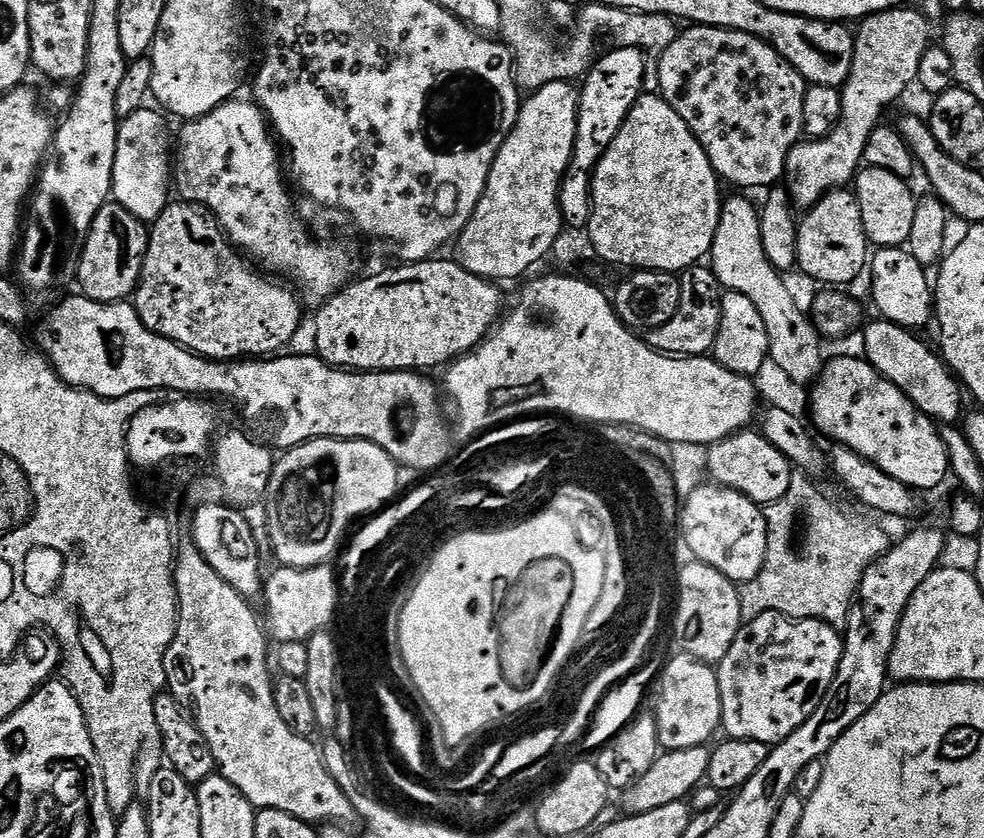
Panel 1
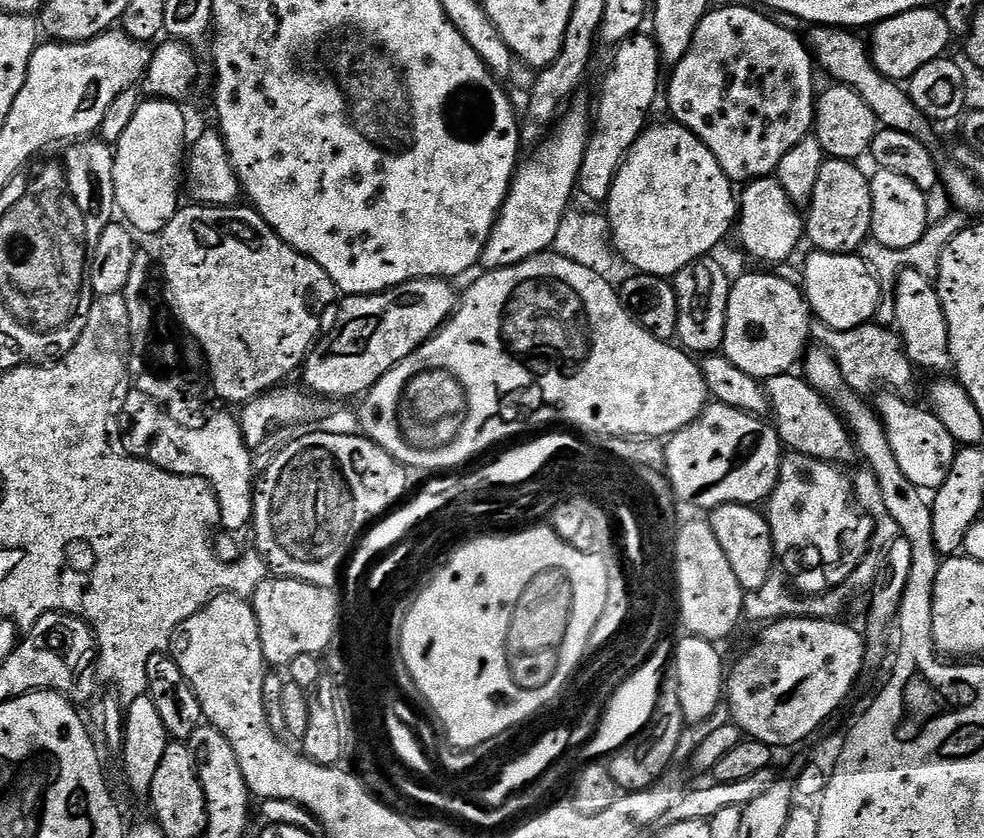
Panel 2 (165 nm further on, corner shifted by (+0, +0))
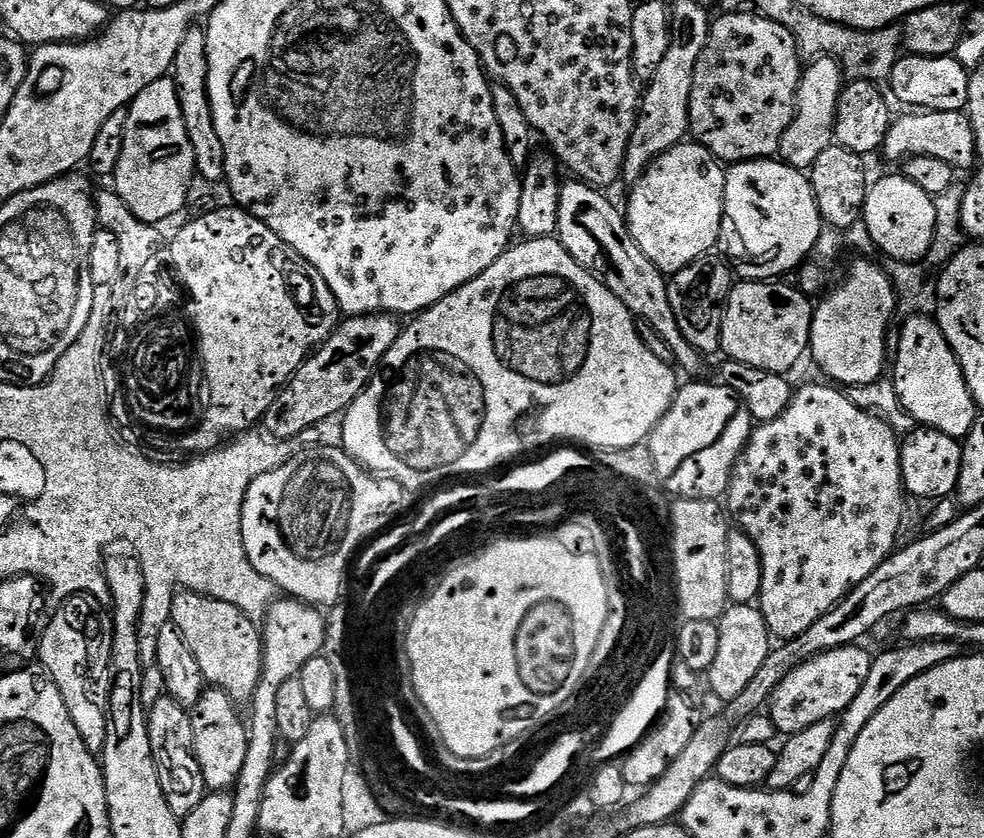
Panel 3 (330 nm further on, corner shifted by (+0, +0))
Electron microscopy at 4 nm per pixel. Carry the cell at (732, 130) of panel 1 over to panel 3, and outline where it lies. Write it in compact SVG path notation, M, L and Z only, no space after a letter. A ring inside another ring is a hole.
M756 12L723 13L711 21L706 50L694 66L694 87L690 90L691 139L725 165L766 160L780 150L782 134L796 113L796 95L800 89L802 57L786 26L759 16Z

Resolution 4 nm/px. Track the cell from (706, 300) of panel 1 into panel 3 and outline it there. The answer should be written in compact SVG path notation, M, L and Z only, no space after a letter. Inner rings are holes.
M705 258L695 260L680 272L671 277L668 285L670 306L674 310L674 318L678 322L678 330L701 354L721 351L722 322L724 307L728 305L728 296L734 287L733 269L723 259Z

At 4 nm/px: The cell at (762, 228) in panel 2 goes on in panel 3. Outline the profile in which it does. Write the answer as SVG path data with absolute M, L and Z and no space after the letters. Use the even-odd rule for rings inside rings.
M776 158L731 165L725 171L723 202L724 220L718 242L721 250L723 248L729 255L726 255L727 263L739 279L779 279L783 277L780 275L799 269L815 251L824 223L814 198L811 179L801 169L790 167Z

